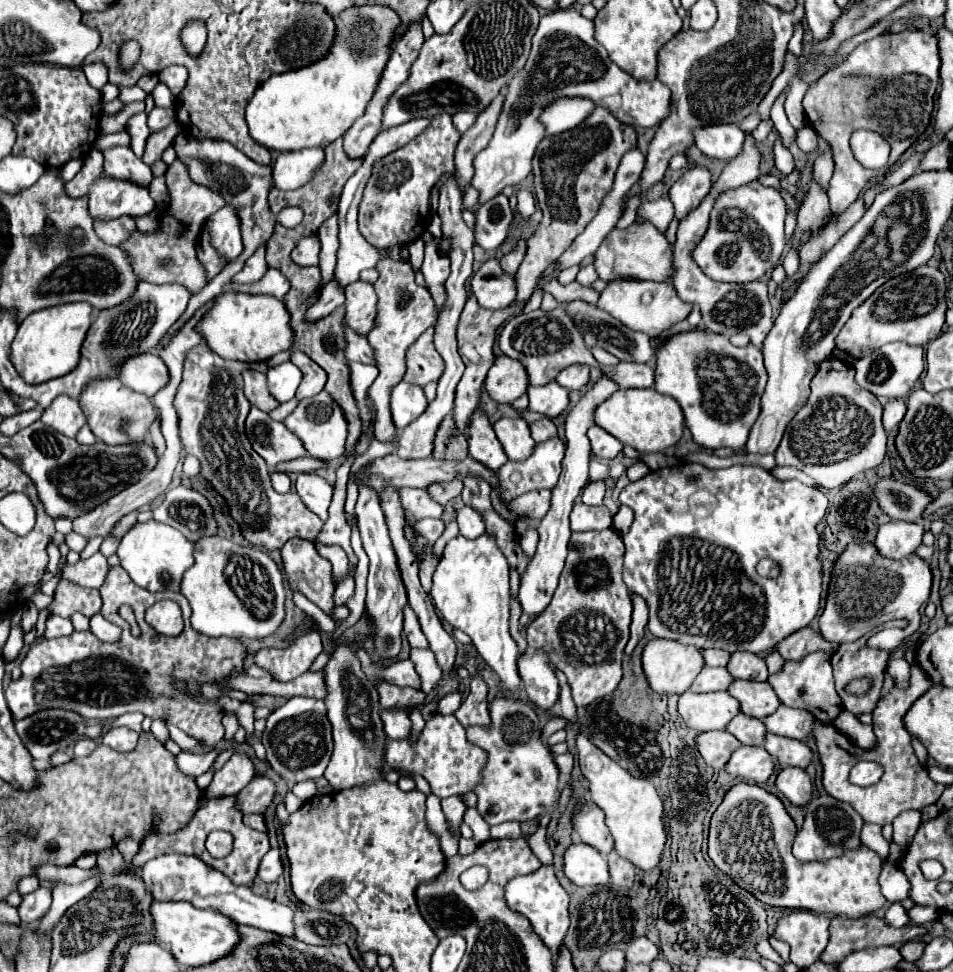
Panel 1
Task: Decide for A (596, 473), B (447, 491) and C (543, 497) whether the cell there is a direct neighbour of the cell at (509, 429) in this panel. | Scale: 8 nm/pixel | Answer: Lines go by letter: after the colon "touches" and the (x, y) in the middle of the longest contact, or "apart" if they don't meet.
A: apart
B: apart
C: apart

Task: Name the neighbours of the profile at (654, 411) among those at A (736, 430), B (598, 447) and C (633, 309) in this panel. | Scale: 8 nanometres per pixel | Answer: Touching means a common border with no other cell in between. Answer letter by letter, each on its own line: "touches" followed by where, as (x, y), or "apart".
A: touches (676, 403)
B: touches (609, 433)
C: apart

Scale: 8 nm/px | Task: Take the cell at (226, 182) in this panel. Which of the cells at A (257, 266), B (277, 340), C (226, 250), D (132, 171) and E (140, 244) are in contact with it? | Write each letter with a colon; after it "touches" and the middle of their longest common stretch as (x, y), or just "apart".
A: touches (246, 262)
B: touches (218, 294)
C: touches (240, 230)
D: apart
E: touches (199, 183)

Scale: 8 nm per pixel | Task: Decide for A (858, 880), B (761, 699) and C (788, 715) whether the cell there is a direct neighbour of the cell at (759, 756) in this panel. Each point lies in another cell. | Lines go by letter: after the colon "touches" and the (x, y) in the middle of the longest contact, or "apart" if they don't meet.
A: touches (758, 784)
B: apart
C: apart

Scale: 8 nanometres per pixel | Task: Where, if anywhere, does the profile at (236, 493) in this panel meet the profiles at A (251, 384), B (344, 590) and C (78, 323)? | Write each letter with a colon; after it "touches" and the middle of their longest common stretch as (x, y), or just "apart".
A: touches (243, 382)
B: apart
C: apart

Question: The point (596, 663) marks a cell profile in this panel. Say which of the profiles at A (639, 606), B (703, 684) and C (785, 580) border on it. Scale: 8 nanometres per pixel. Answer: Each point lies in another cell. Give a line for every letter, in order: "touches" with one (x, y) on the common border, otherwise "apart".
A: touches (630, 623)
B: apart
C: touches (623, 566)

